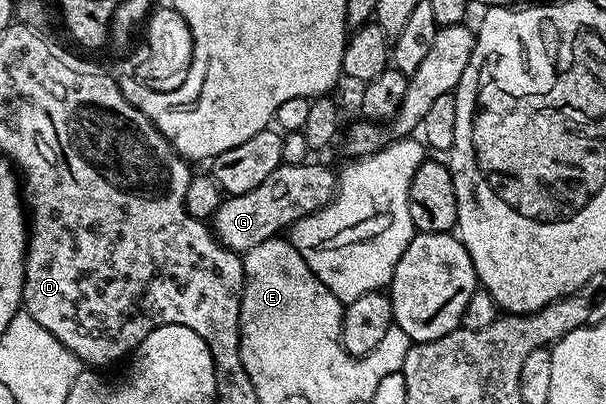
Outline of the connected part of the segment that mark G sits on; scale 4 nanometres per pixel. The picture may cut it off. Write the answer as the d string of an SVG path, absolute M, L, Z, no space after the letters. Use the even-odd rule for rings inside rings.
M282 163L263 179L263 183L259 183L259 187L243 195L226 196L211 218L211 228L217 240L233 253L244 255L251 247L259 247L259 243L278 236L299 218L311 215L332 201L337 192L338 174L325 165L309 164Z

